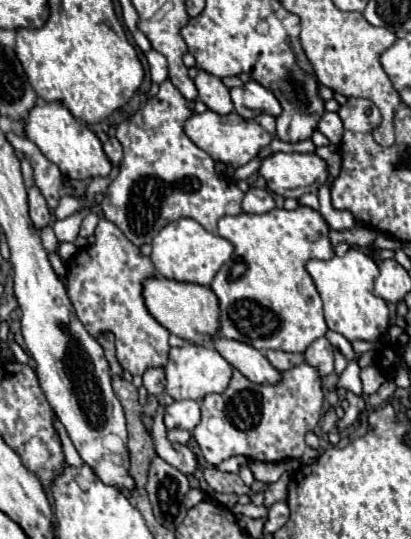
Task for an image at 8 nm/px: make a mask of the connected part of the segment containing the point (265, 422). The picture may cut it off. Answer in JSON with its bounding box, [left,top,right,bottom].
[191,363,321,465]

